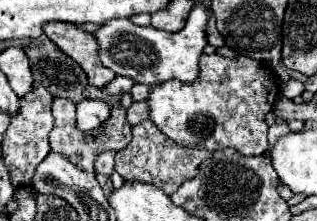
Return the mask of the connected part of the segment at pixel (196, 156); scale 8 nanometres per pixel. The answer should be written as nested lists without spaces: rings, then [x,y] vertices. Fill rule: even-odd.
[[[145,120],[137,126],[133,126],[133,140],[129,146],[117,152],[115,156],[115,168],[127,182],[145,182],[151,186],[157,186],[165,194],[173,194],[183,182],[193,178],[197,174],[197,168],[205,158],[211,158],[213,152],[209,150],[191,150],[177,146],[171,138],[165,138],[161,130],[153,126],[151,120]]]

